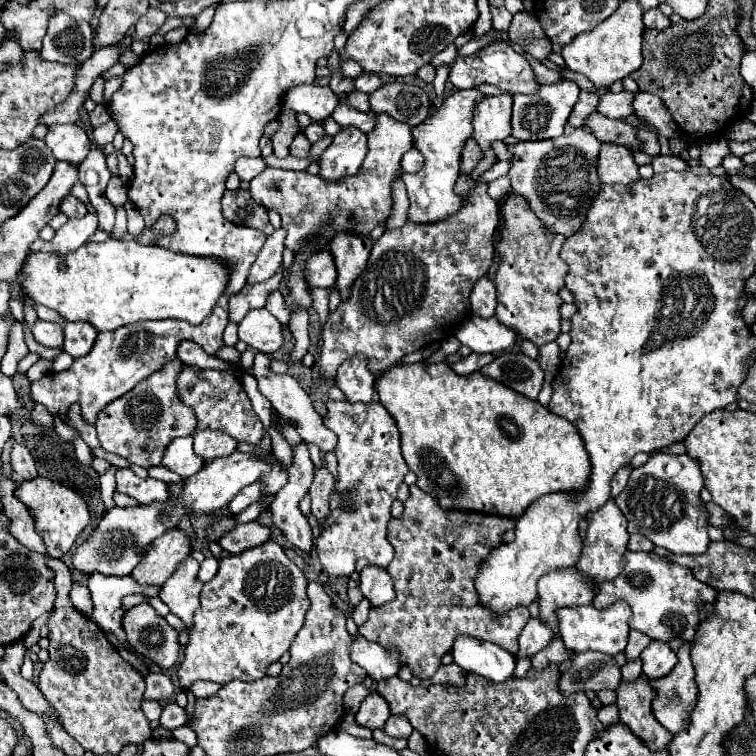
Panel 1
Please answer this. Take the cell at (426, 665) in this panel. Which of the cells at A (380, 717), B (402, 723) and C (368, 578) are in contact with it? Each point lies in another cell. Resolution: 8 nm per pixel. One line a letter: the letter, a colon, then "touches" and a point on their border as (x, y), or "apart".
A: apart
B: apart
C: touches (393, 588)

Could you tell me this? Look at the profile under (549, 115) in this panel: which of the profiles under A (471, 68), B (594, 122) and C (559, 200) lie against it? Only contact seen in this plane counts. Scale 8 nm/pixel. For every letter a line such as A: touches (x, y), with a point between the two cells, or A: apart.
A: touches (527, 93)
B: apart
C: touches (545, 138)

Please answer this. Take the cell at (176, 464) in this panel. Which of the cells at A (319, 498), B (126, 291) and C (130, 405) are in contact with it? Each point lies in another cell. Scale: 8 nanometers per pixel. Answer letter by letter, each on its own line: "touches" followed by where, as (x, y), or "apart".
A: apart
B: apart
C: touches (170, 442)

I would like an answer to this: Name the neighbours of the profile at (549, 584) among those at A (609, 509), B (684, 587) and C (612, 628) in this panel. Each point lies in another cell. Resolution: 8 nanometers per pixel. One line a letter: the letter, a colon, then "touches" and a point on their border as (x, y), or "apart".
A: touches (586, 575)
B: touches (595, 593)
C: touches (563, 607)

